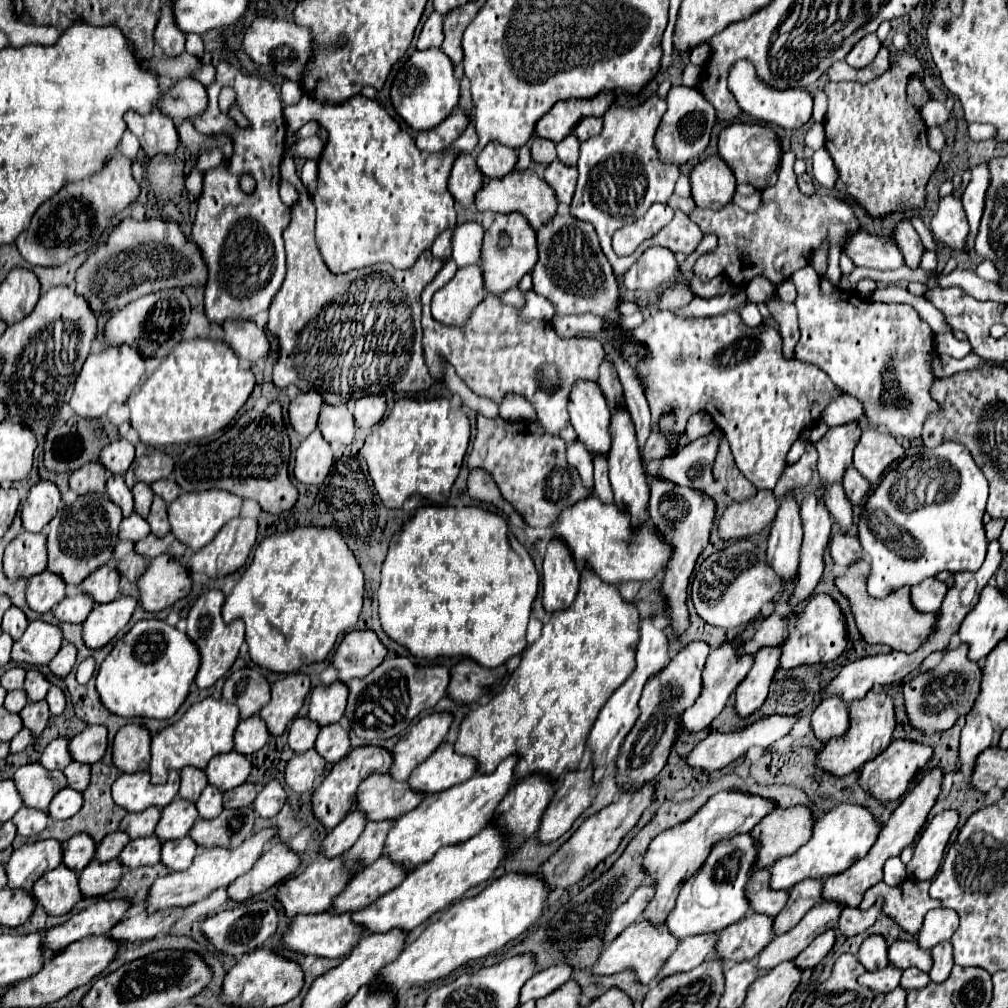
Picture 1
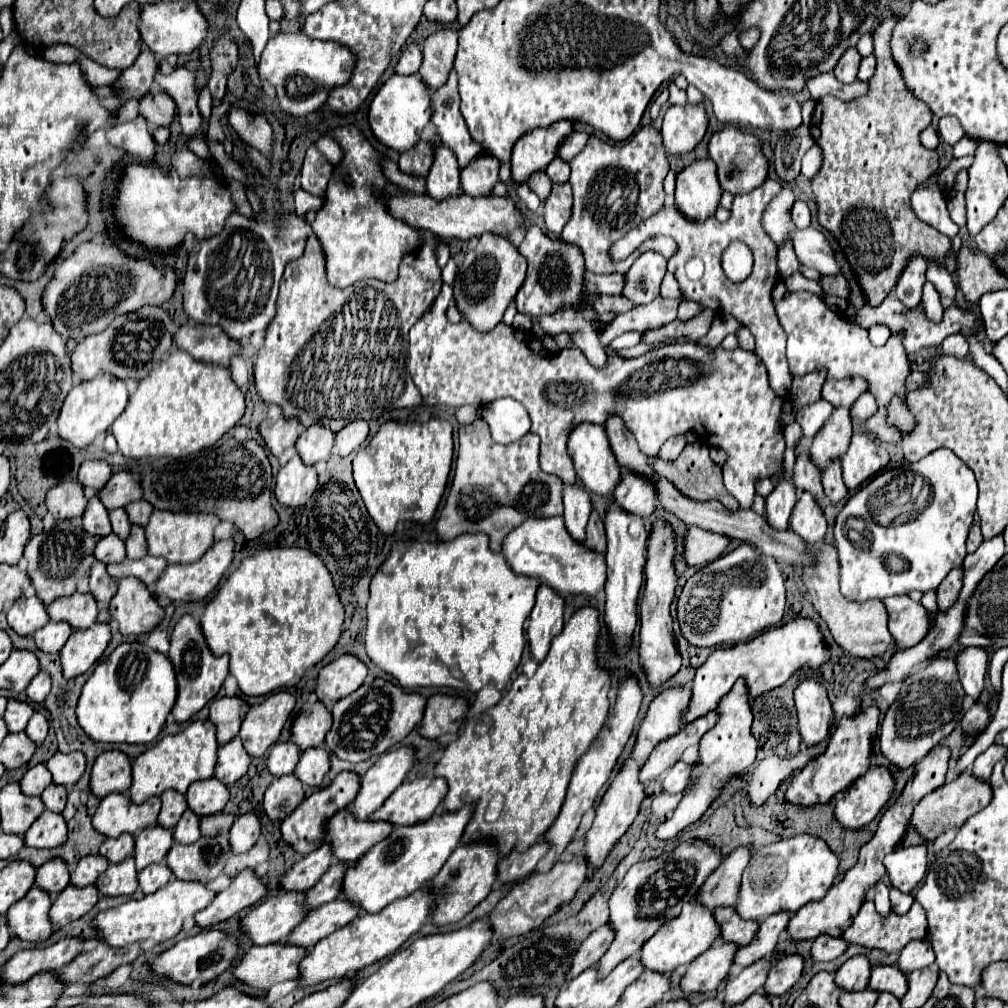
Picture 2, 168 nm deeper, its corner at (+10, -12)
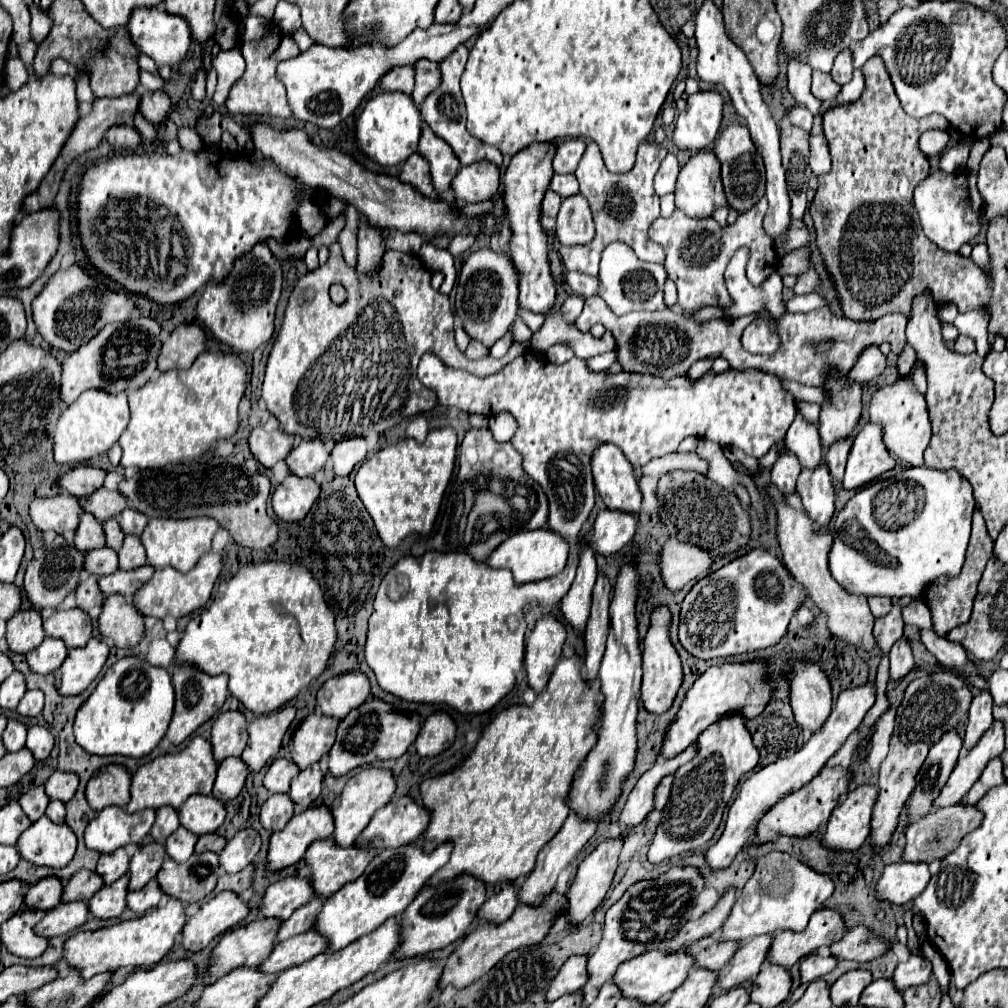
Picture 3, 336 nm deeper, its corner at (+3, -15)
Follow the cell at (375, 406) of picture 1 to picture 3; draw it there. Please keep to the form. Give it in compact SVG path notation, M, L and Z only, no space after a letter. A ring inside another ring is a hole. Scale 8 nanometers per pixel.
M354 436L354 438L338 442L330 454L330 458L334 462L334 472L338 476L348 476L354 470L354 466L366 458L366 454L368 454L366 438Z

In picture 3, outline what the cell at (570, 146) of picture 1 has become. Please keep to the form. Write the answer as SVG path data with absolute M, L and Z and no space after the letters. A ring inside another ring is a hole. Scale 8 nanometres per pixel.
M554 174L552 182L550 182L550 188L556 194L560 194L562 198L566 198L566 196L572 196L572 194L578 192L578 180L576 180L574 174L564 174L564 176Z

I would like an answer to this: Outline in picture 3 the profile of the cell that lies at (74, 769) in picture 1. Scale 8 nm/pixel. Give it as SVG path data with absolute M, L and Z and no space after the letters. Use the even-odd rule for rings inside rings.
M50 800L48 804L48 810L46 810L46 816L52 820L52 822L64 822L64 804L60 804L60 800Z

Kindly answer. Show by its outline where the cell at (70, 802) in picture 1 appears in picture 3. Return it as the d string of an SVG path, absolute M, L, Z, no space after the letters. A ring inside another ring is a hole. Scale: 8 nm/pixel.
M42 816L18 838L18 852L32 864L62 868L76 852L76 834L66 824L52 824Z

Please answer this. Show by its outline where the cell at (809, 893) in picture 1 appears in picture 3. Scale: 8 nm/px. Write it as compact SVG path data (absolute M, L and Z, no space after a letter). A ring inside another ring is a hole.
M756 936L744 942L736 950L734 958L718 972L718 984L724 990L730 990L754 978L768 956L768 944L772 944L772 936Z

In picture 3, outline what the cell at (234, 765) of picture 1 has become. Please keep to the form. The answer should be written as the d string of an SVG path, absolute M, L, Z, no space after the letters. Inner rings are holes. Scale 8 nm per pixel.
M192 794L180 808L180 822L194 834L216 832L226 818L226 808L214 796Z

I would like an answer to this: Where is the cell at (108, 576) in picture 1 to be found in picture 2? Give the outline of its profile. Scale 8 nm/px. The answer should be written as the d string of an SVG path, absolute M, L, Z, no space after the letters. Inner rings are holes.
M75 593L55 599L47 607L51 621L67 621L73 629L89 629L97 621L97 605L89 593Z

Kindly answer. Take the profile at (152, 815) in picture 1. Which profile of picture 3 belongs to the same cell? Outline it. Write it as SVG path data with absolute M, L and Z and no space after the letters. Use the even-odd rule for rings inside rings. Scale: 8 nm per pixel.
M120 848L120 852L112 852L112 856L100 856L96 872L104 878L106 884L112 884L114 880L118 880L128 872L128 860L130 858L126 850Z

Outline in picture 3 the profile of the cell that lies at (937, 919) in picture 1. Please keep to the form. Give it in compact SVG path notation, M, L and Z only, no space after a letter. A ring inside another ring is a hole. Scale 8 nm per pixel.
M910 954L910 958L906 962L898 964L892 980L898 990L906 990L910 986L918 986L918 984L928 982L930 976L932 976L932 962L924 956Z

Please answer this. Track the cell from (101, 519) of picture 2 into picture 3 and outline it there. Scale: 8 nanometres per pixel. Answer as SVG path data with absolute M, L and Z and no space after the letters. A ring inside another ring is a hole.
M82 514L80 516L80 526L76 530L76 540L74 540L78 550L94 550L94 548L104 548L104 528L96 520L96 516Z

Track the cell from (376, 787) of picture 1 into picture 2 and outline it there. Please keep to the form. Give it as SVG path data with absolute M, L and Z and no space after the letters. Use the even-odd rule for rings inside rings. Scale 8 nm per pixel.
M345 809L325 823L325 839L329 839L335 859L351 865L373 845L389 837L391 829L393 825L385 821L353 821L353 815Z

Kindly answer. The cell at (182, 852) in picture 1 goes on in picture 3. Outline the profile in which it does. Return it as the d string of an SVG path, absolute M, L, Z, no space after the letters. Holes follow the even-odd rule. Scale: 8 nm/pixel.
M152 878L140 892L128 894L128 908L132 908L138 914L144 914L158 906L164 892L160 892L160 884L156 884L156 878Z

